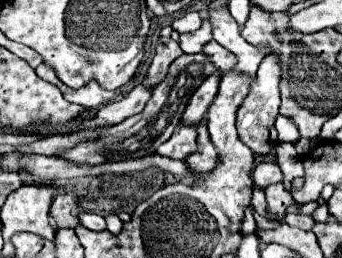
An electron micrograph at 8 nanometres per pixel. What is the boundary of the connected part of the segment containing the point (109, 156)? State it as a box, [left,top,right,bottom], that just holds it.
[61,53,217,165]

